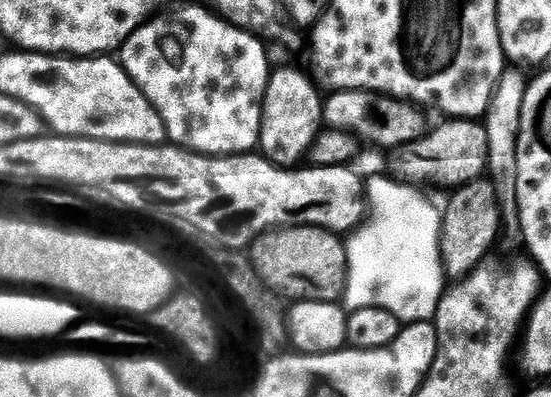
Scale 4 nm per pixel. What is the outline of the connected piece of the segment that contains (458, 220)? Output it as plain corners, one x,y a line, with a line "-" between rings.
479,179
470,181
467,185
460,185
449,194
450,202
442,213
442,242
440,251
442,252
442,263
444,273
447,278
461,279
478,268
478,264
491,254
494,240
498,237
498,229
503,228
502,209
498,202
497,189
490,179

